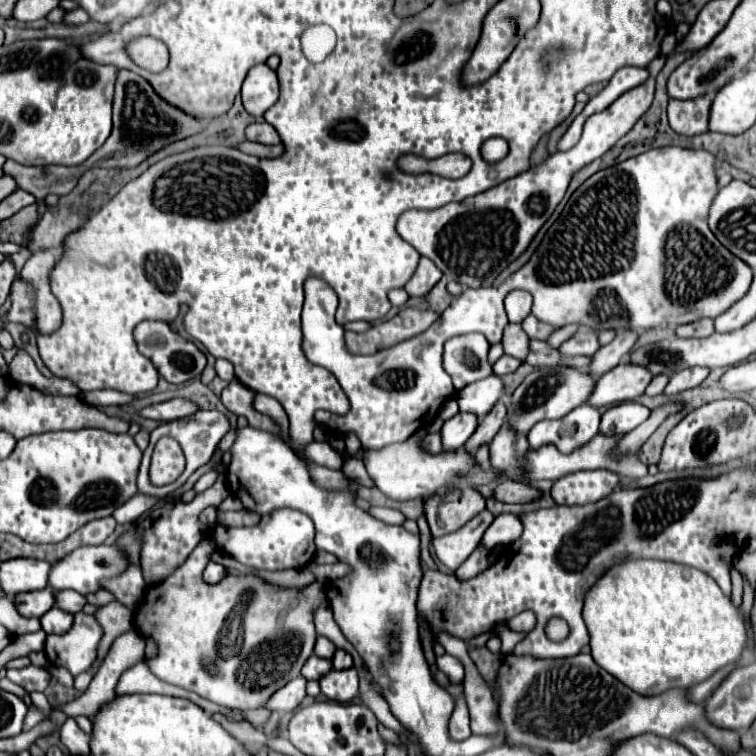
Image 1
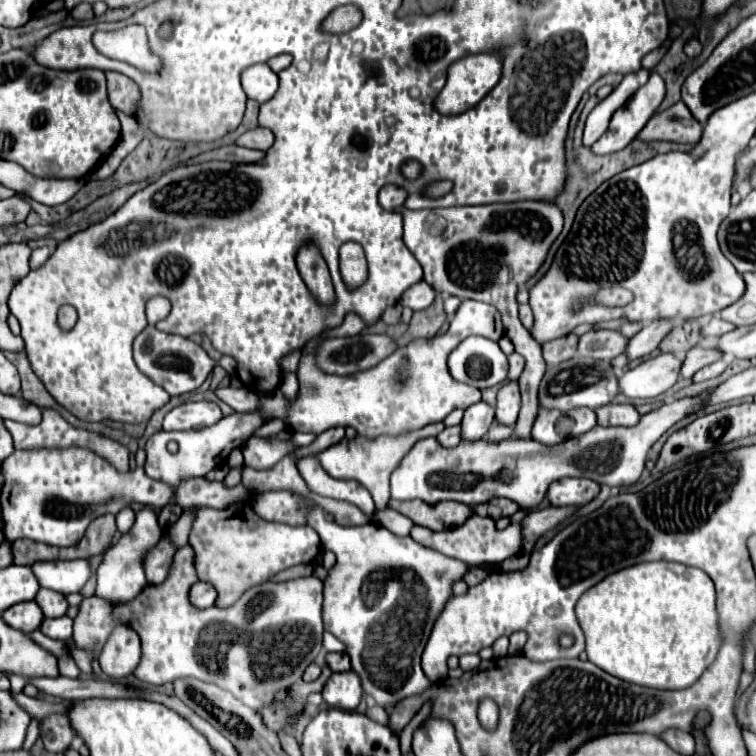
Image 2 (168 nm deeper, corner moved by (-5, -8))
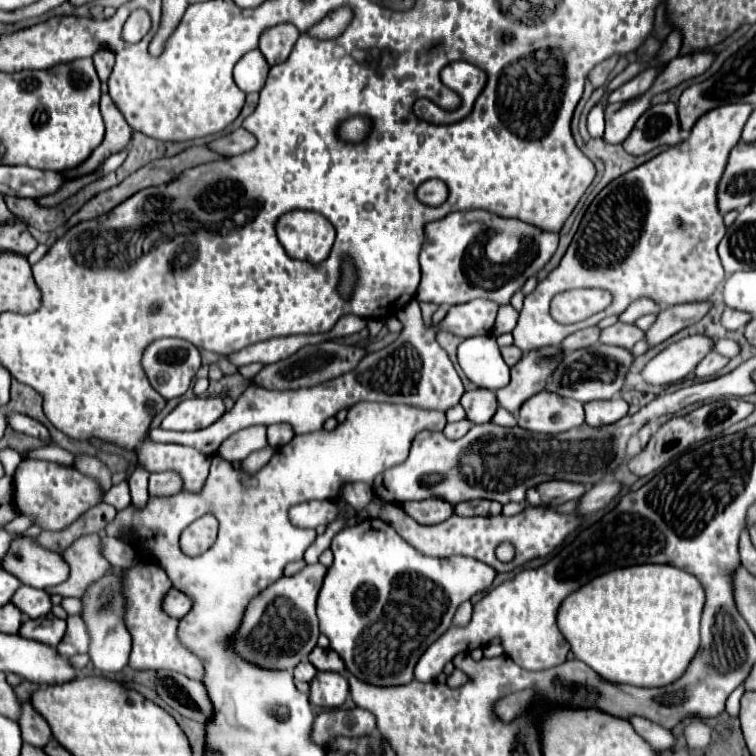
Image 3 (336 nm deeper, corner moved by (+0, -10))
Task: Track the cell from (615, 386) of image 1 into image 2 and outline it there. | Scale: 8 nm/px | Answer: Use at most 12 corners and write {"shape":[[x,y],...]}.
{"shape":[[658,354],[620,378],[630,398],[656,398],[680,378],[682,360]]}

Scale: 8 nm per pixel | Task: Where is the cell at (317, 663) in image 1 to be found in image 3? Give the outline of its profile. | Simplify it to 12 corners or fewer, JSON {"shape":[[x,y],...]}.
{"shape":[[311,662],[295,666],[295,680],[311,682],[317,674]]}

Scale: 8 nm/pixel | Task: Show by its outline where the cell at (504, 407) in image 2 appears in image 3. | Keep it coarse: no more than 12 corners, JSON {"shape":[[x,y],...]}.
{"shape":[[527,352],[511,368],[511,382],[495,392],[499,406],[517,414],[545,388],[563,352]]}

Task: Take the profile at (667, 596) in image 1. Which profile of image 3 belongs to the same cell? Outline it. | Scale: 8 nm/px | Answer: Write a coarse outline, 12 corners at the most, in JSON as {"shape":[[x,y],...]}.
{"shape":[[611,570],[557,626],[601,678],[657,688],[699,652],[705,590]]}

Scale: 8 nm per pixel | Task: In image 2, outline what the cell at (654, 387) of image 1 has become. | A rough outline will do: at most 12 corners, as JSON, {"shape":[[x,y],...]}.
{"shape":[[694,346],[680,370],[692,378],[696,370],[720,360],[714,346]]}

